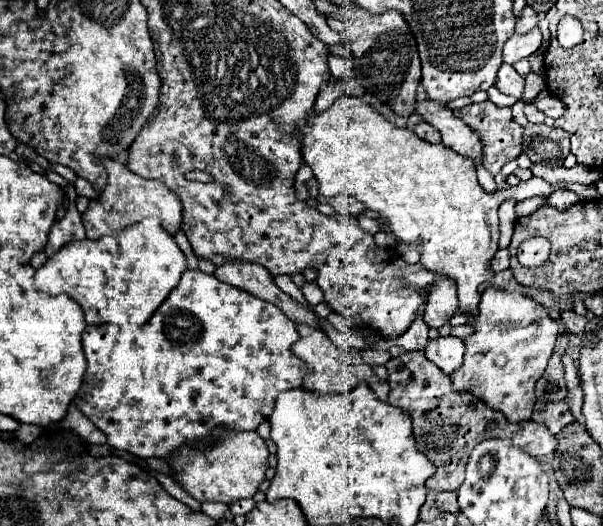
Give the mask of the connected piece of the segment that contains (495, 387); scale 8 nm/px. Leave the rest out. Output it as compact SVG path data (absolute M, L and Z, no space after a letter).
M488 286L482 292L482 300L478 306L478 318L474 320L474 334L470 338L466 338L466 358L460 370L456 370L452 374L452 386L456 392L468 392L476 394L478 398L482 398L490 408L500 410L506 414L506 418L510 422L522 422L522 420L530 420L532 416L532 408L536 402L534 396L534 384L536 380L542 376L546 362L552 354L554 342L558 336L558 322L552 320L546 312L546 308L518 292L502 292L500 288Z

